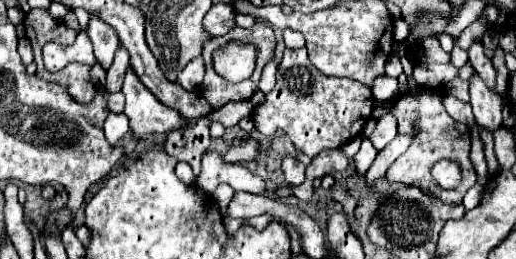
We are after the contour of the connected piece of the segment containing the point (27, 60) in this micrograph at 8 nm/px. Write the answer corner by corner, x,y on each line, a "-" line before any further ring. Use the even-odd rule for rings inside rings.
25,37
19,40
18,52
24,65
29,65
33,62
33,51
30,41

